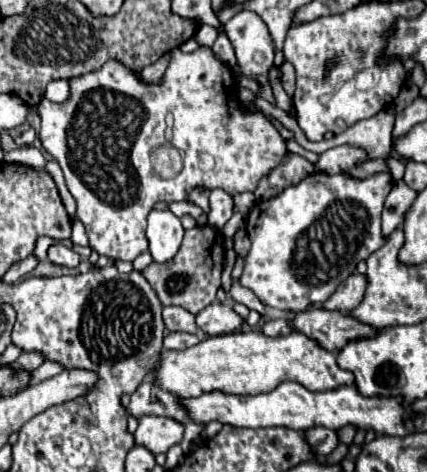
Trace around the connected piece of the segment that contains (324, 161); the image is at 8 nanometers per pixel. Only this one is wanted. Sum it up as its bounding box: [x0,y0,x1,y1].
[314,145,368,175]

